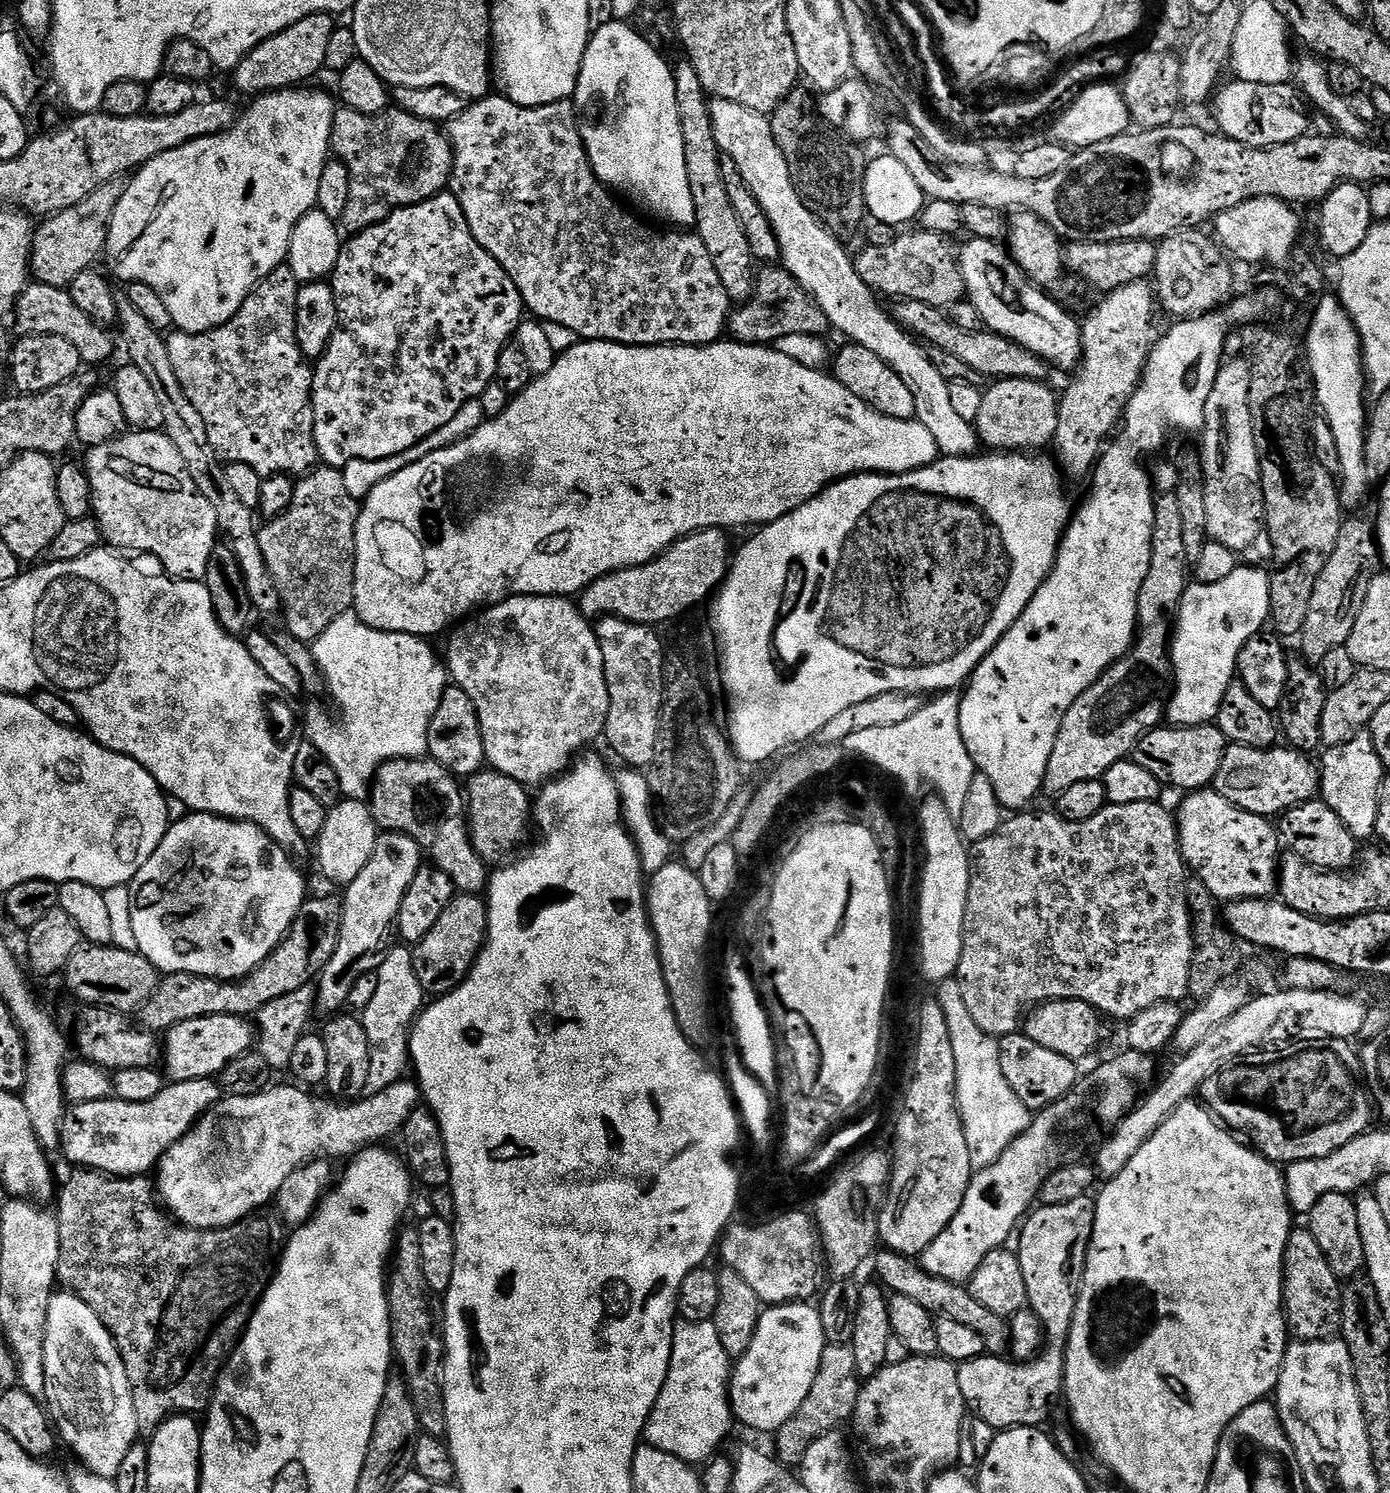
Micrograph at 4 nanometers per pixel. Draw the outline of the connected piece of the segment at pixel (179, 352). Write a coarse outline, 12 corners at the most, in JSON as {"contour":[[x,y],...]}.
{"contour":[[281,266],[170,363],[210,446],[317,467],[301,281]]}

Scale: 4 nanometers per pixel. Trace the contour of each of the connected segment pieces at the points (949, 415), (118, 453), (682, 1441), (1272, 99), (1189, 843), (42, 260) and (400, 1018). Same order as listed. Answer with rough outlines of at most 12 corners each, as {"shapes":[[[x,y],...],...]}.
{"shapes":[[[713,99],[780,260],[851,343],[914,394],[941,457],[977,455],[973,421],[925,349],[880,309],[847,247],[804,205],[771,119]],[[159,432],[88,448],[113,549],[203,581],[218,518]],[[712,1320],[677,1323],[646,1443],[693,1466],[734,1425]],[[1237,79],[1214,96],[1215,127],[1251,148],[1309,135],[1288,84]],[[1214,790],[1178,811],[1180,852],[1217,902],[1269,899],[1273,821]],[[128,180],[102,182],[32,234],[30,272],[67,289],[108,247]],[[409,947],[390,948],[360,1014],[364,1092],[405,1077],[408,1034],[426,1000]]]}

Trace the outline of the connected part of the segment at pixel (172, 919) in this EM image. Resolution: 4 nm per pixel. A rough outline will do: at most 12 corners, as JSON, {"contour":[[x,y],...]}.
{"contour":[[184,814],[130,885],[161,973],[250,975],[304,904],[258,826]]}

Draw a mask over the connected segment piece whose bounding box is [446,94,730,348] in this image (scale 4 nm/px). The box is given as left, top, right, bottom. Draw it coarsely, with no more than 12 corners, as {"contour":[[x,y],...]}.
{"contour":[[571,99],[446,124],[450,191],[537,321],[715,344],[702,238],[588,161]]}

